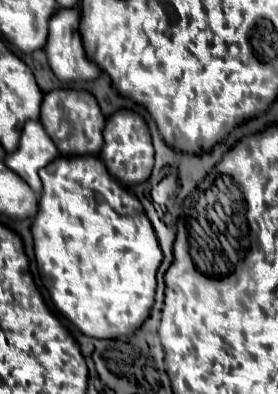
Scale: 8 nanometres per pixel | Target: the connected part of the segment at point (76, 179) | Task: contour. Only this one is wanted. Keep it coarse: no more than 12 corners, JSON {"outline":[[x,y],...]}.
{"outline":[[58,157],[32,223],[50,297],[132,337],[162,251],[98,157]]}

